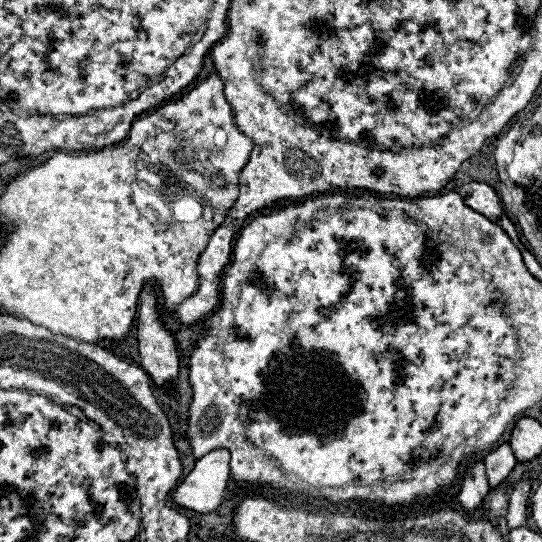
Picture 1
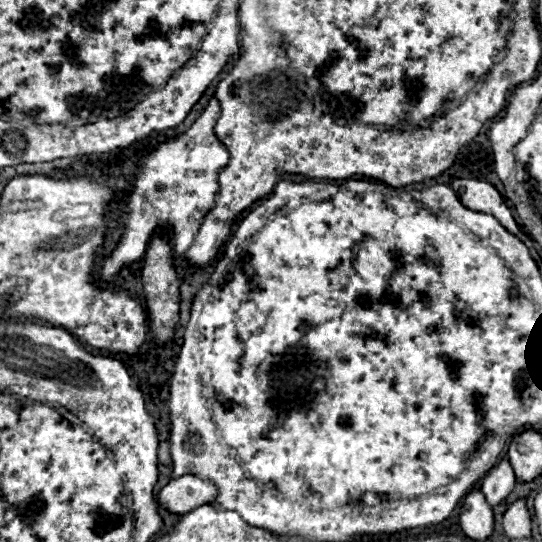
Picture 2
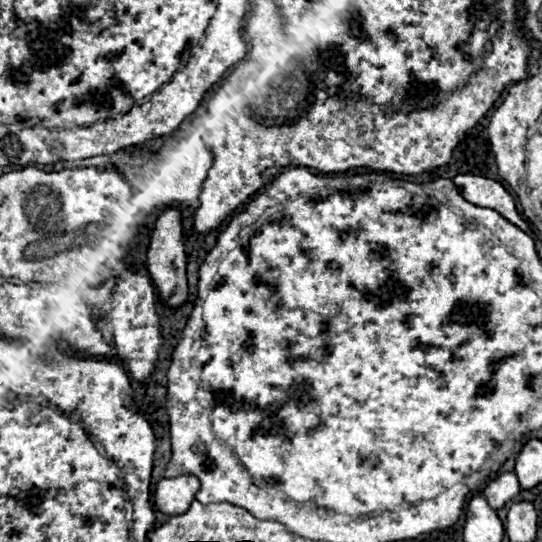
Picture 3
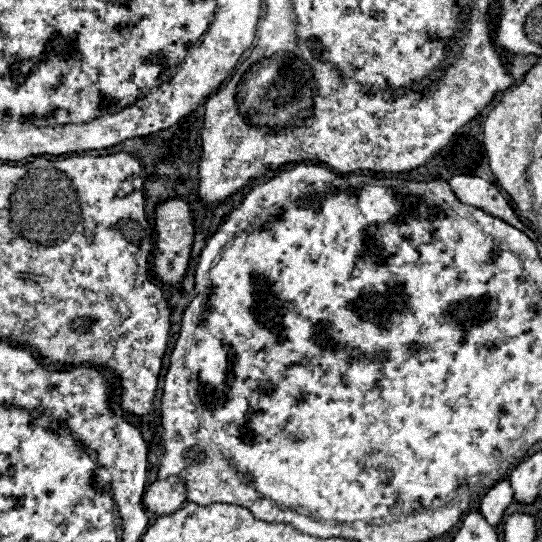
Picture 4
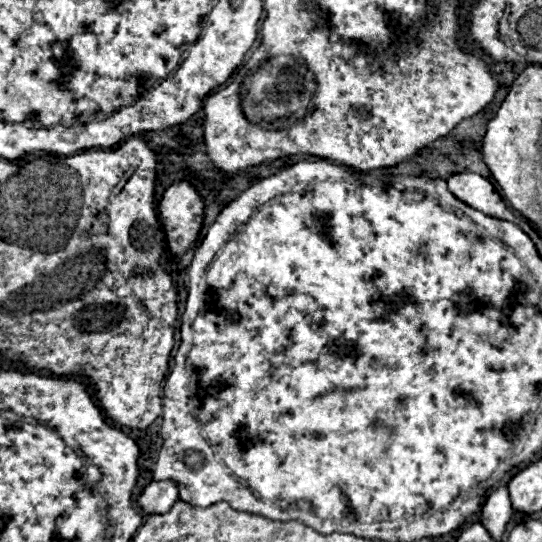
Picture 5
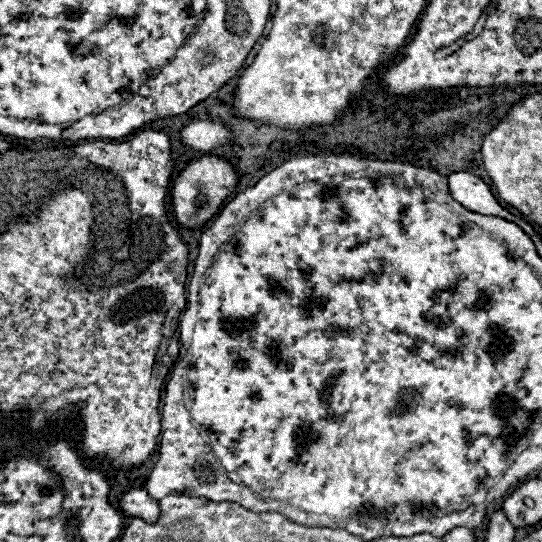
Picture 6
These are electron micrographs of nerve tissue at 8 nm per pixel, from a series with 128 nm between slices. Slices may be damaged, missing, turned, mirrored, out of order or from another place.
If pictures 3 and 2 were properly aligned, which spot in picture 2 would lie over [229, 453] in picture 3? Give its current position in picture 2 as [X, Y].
[226, 456]

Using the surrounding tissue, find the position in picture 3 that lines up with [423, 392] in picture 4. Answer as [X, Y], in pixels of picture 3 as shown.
[426, 389]

